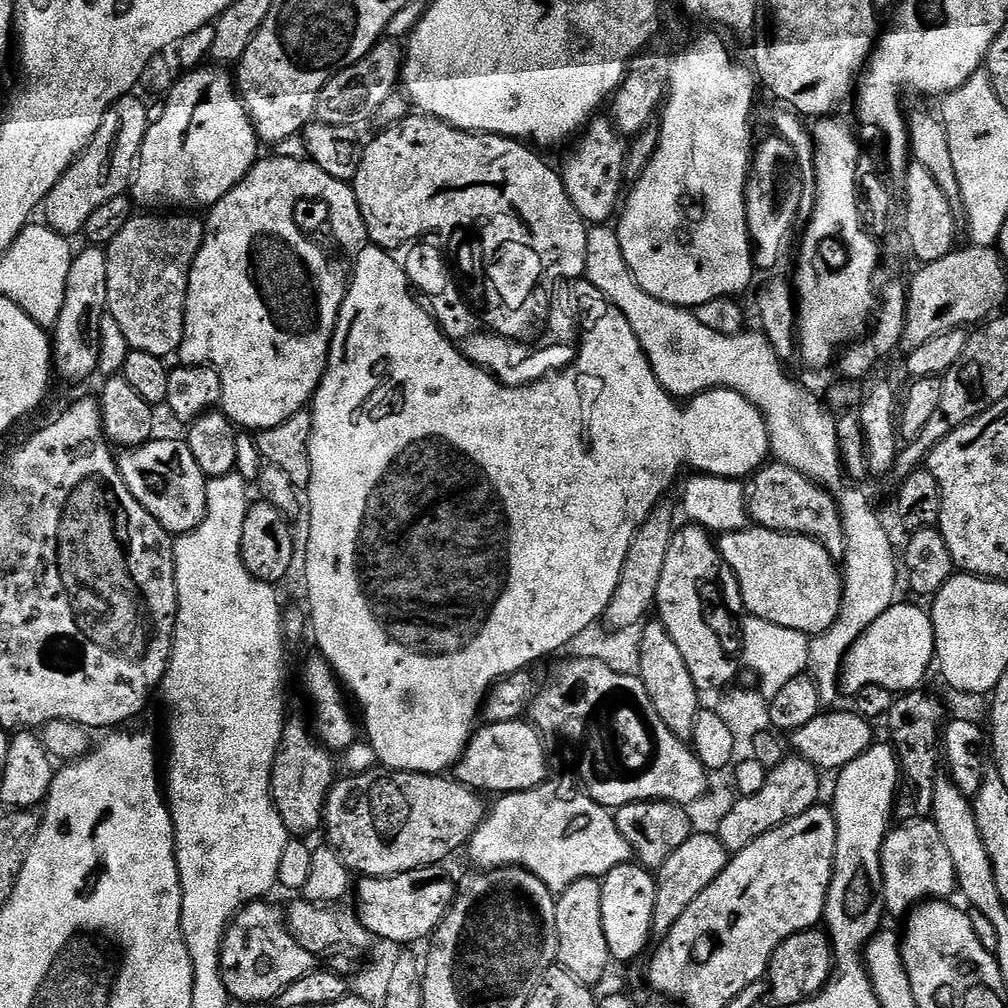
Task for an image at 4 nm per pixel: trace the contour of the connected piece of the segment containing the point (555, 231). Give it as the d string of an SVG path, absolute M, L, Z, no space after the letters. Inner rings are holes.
M409 114L395 124L385 127L385 132L380 132L368 145L363 145L356 164L356 176L350 181L354 194L358 198L358 206L362 210L364 230L367 239L377 248L396 250L399 244L407 240L416 240L419 236L431 237L431 228L452 228L452 224L464 224L464 220L492 220L492 216L512 216L513 222L522 226L522 240L531 246L534 253L541 258L541 266L548 276L560 276L561 281L576 282L584 276L586 270L586 238L589 225L580 217L570 194L564 185L564 177L556 172L539 156L539 151L533 150L527 143L513 140L510 136L498 136L491 132L463 132L461 128L453 128L451 124L445 124L443 120L436 120L433 116L423 114Z

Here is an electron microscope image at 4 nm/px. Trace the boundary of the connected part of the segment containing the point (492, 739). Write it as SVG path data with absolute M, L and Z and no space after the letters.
M523 719L484 724L473 731L464 753L456 761L455 779L481 794L525 792L549 779L548 756L544 747L546 744L539 731Z

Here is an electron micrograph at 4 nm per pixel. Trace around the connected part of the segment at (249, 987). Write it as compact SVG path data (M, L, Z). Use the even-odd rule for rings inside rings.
M260 902L244 905L232 917L232 923L229 924L220 947L222 982L226 986L229 997L233 1001L241 1000L244 1004L264 1004L267 1000L268 1003L275 1001L286 985L301 975L302 970L309 967L309 957L302 954L299 948L295 946L288 946L288 949L280 948L285 940L282 932L280 937L280 932L276 929L279 924L281 927L281 917L279 920L276 916L268 916L264 906Z

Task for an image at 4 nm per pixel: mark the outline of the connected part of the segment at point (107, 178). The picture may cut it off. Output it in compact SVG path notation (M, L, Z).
M136 94L123 96L116 101L102 118L102 126L88 143L88 148L79 160L66 170L66 174L56 183L54 190L44 199L43 219L48 227L69 238L84 228L84 223L91 218L92 212L103 204L111 202L115 196L125 194L134 176L134 165L140 155L144 135L148 133L150 115L148 108L136 97Z

